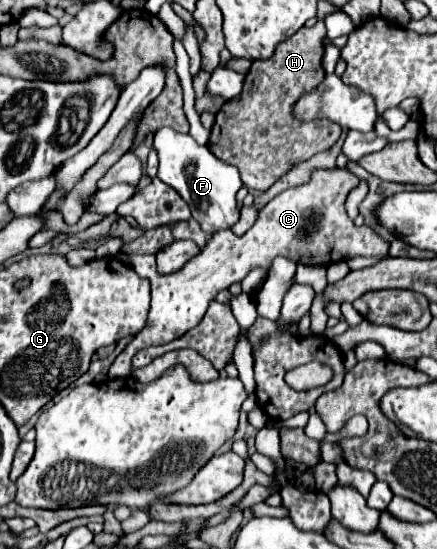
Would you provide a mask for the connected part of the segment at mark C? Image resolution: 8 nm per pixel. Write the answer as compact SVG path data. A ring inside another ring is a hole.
M316 168L312 170L308 182L288 188L280 192L272 202L268 202L260 210L254 226L244 236L236 236L232 230L214 232L206 246L194 258L190 258L182 270L174 274L160 274L152 254L130 256L136 274L148 278L156 290L152 290L152 306L148 312L146 328L142 328L114 360L108 378L127 378L132 370L132 356L138 350L184 336L204 318L210 300L214 300L220 290L230 288L234 282L242 282L242 278L256 266L268 268L276 256L288 256L296 264L310 266L328 266L330 262L348 260L352 256L386 256L388 244L368 226L356 228L354 222L346 216L344 204L348 192L356 184L358 178L348 168Z

